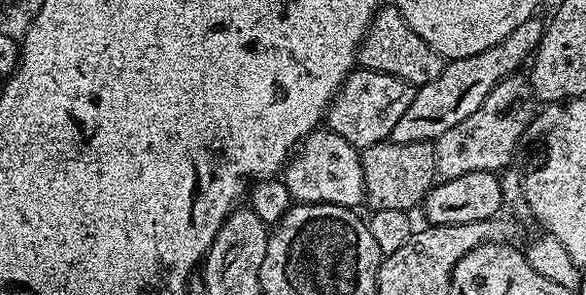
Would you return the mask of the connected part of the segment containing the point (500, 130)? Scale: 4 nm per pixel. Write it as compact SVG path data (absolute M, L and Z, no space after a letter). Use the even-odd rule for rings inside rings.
M525 75L505 76L494 87L492 94L488 94L488 98L480 102L473 114L468 114L464 122L452 126L452 130L433 141L436 154L435 173L442 180L451 180L460 174L473 172L501 173L509 165L506 163L513 158L514 151L534 116L534 104L536 105L534 89Z

